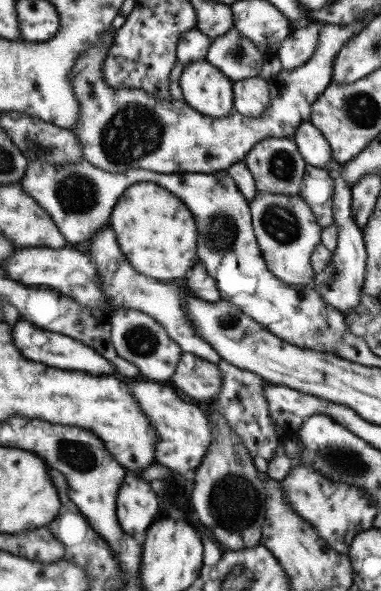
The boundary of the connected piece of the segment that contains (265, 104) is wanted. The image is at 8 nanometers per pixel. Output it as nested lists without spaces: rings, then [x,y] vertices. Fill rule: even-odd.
[[[246,78],[232,82],[233,108],[242,116],[258,118],[269,107],[268,83],[260,78]]]

